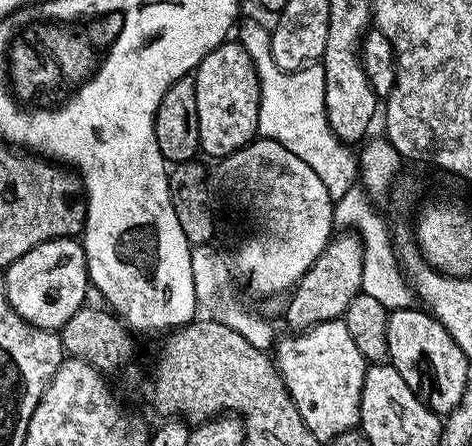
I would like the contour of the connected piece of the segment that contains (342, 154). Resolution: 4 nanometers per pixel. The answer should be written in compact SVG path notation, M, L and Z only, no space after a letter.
M250 18L247 20L246 23L243 21L241 25L237 27L236 30L236 38L237 41L241 42L242 47L246 49L248 52L248 56L252 56L252 60L254 61L254 66L258 69L258 83L262 86L262 95L260 96L260 108L258 109L258 134L261 137L272 139L275 142L280 144L284 144L286 148L290 152L296 154L296 156L300 157L304 160L304 164L314 172L315 176L320 178L321 181L324 183L324 188L328 189L328 194L330 198L337 199L342 197L352 186L357 183L358 178L356 178L358 174L358 164L356 162L355 156L352 154L351 150L353 150L347 143L340 141L340 139L332 132L330 125L328 124L327 120L327 112L324 108L324 68L322 67L321 63L310 63L309 65L305 66L304 68L300 68L299 70L292 70L292 71L284 71L278 67L277 64L272 60L272 52L270 51L270 30L267 27L262 27L260 23L257 22L256 19Z

